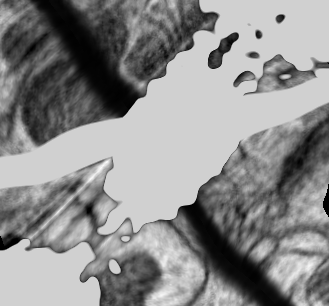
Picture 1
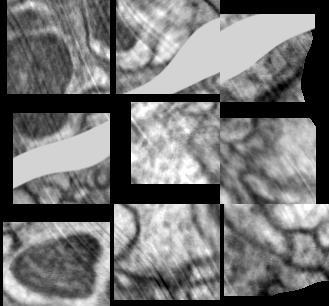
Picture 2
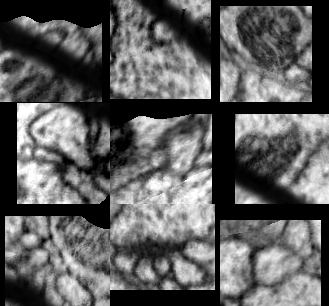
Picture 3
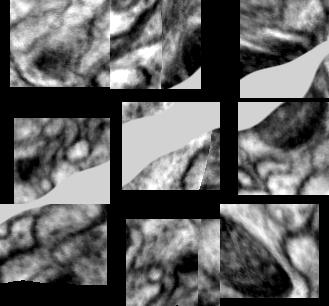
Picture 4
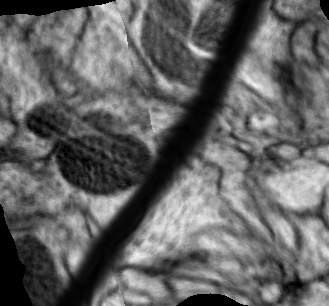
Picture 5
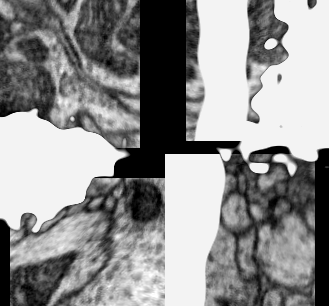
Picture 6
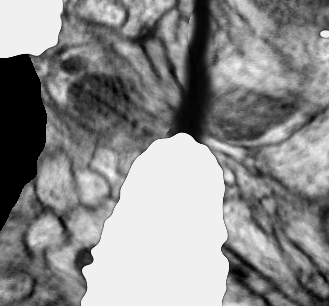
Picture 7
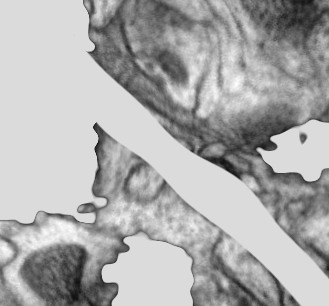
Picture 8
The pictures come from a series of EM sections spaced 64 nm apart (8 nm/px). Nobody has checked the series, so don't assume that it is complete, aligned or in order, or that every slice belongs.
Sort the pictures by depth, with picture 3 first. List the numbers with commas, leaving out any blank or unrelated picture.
3, 7, 8, 4, 2, 1, 5, 6

